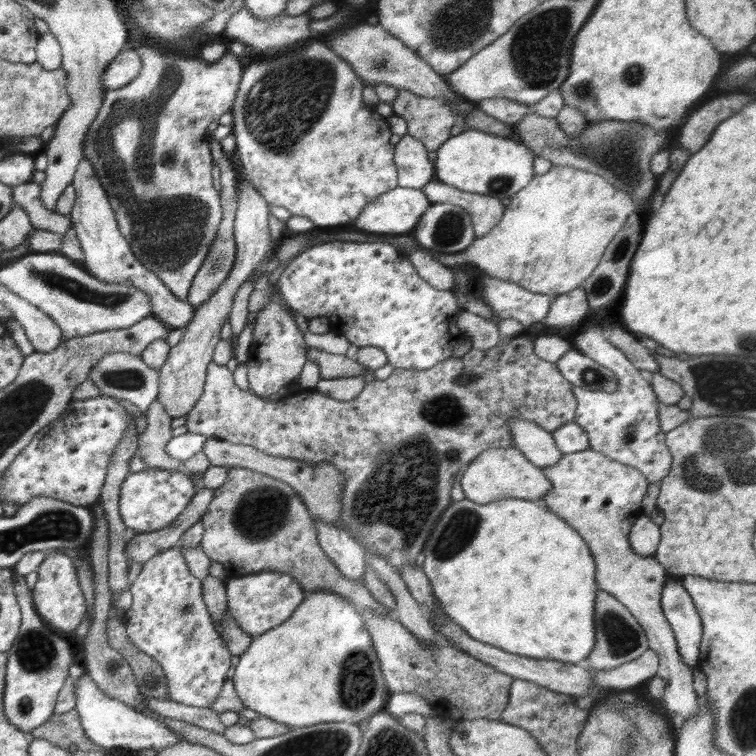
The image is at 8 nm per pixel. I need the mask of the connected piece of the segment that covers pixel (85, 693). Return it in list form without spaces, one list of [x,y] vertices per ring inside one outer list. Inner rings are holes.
[[[86,673],[73,681],[76,693],[74,709],[78,711],[84,732],[94,743],[104,747],[104,750],[120,749],[135,753],[146,748],[154,748],[161,751],[174,744],[186,743],[186,739],[178,735],[178,731],[170,729],[166,723],[148,717],[136,711],[134,707],[103,693]]]

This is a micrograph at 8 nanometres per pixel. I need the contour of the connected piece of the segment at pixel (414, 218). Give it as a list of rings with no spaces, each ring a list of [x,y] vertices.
[[[397,186],[366,205],[353,223],[368,232],[409,234],[429,205],[422,189]]]

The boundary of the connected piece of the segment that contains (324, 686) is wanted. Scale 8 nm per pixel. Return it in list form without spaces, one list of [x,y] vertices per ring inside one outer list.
[[[330,590],[307,592],[286,622],[252,639],[234,670],[231,680],[242,704],[292,729],[342,721],[359,724],[384,711],[391,696],[361,612]]]

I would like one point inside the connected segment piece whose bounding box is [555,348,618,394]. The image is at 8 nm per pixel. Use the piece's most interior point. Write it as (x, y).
(580, 370)

